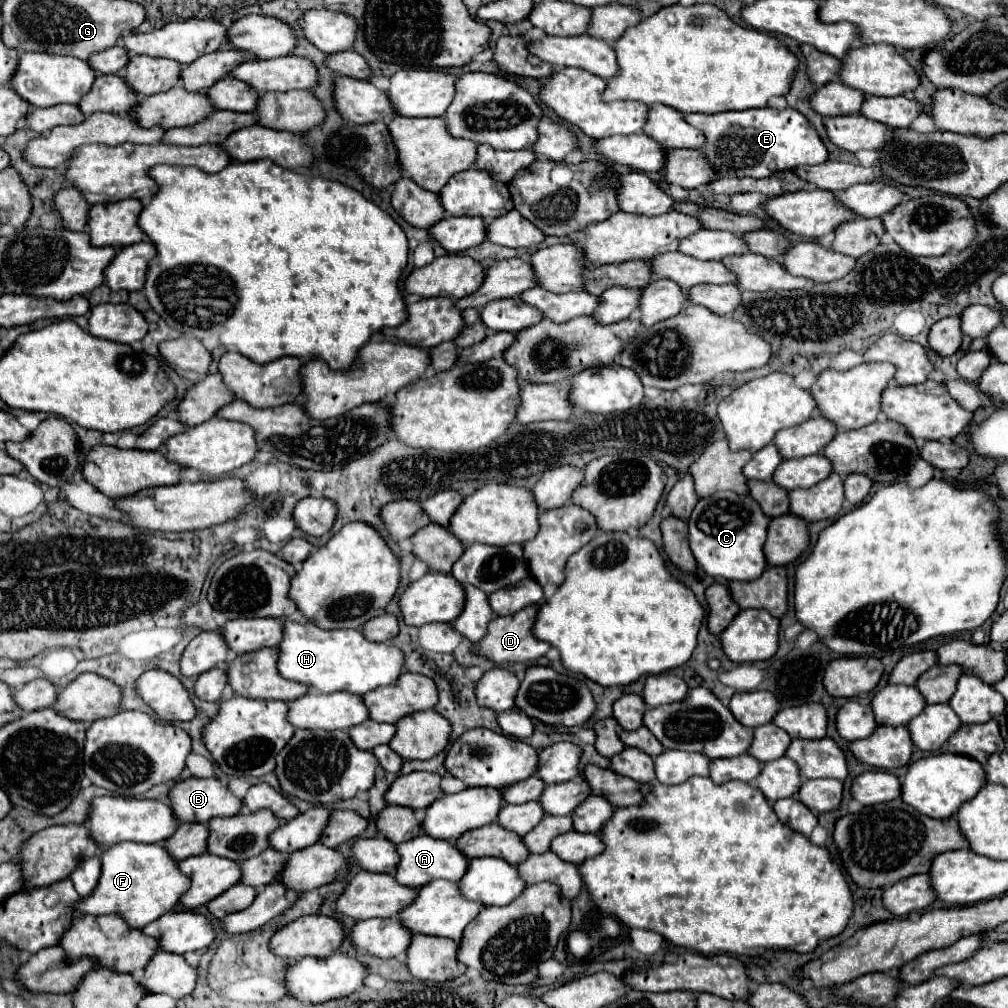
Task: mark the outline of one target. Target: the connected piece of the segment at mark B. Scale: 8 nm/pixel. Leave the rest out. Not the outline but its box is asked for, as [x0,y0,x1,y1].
[170,778,242,822]

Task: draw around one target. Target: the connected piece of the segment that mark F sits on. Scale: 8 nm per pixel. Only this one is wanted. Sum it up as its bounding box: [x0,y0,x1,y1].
[76,844,190,928]

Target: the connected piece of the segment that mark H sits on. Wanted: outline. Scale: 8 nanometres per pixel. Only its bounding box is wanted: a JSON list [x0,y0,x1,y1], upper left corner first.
[278,620,404,696]

